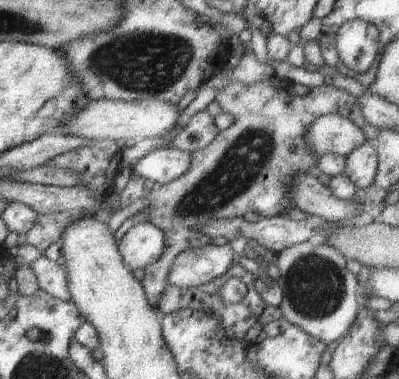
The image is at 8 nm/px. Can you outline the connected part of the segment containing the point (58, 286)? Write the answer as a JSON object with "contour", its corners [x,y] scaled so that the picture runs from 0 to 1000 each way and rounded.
{"contour":[[[103,670],[70,702],[90,731],[100,763],[150,792],[178,794],[160,704],[150,704],[135,689],[118,683],[110,670]]]}

